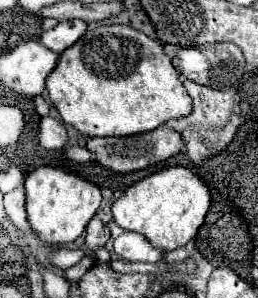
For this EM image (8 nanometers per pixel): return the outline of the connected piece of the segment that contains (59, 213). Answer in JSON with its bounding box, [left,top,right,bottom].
[24,166,102,248]

